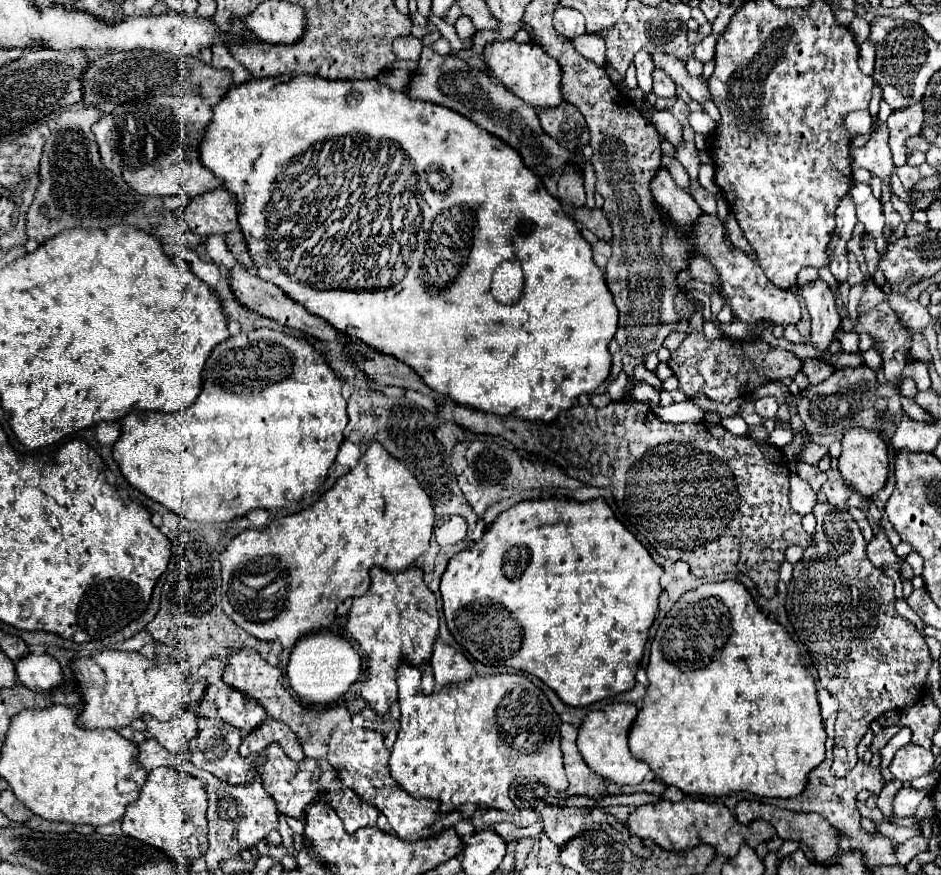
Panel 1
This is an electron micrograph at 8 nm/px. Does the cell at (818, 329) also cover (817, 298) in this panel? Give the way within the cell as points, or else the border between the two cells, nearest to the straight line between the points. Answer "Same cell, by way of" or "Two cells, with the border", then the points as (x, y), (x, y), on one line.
Same cell, by way of (816, 314)

